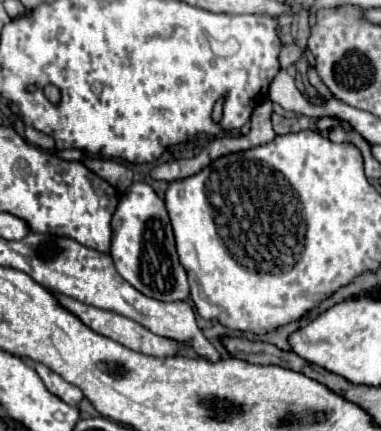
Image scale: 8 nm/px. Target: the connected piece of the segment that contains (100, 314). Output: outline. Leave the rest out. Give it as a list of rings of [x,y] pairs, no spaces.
[[[54,293],[54,297],[58,299],[58,303],[60,303],[62,307],[66,307],[70,313],[74,313],[86,327],[90,327],[92,331],[96,331],[96,333],[100,333],[100,335],[104,335],[104,337],[110,337],[110,339],[122,343],[124,347],[128,347],[128,349],[132,349],[132,351],[146,353],[146,355],[154,355],[154,357],[168,357],[168,355],[174,355],[174,353],[180,349],[180,347],[176,345],[176,341],[158,337],[158,335],[154,335],[152,331],[148,331],[146,327],[142,327],[140,323],[136,323],[136,321],[132,321],[132,319],[128,319],[128,317],[124,317],[124,315],[118,315],[118,313],[114,313],[114,311],[106,311],[106,309],[98,309],[98,307],[92,307],[92,305],[86,305],[86,303],[80,303],[80,301],[76,301],[76,299],[72,299],[72,297],[66,297],[66,295],[62,295],[62,293]]]

